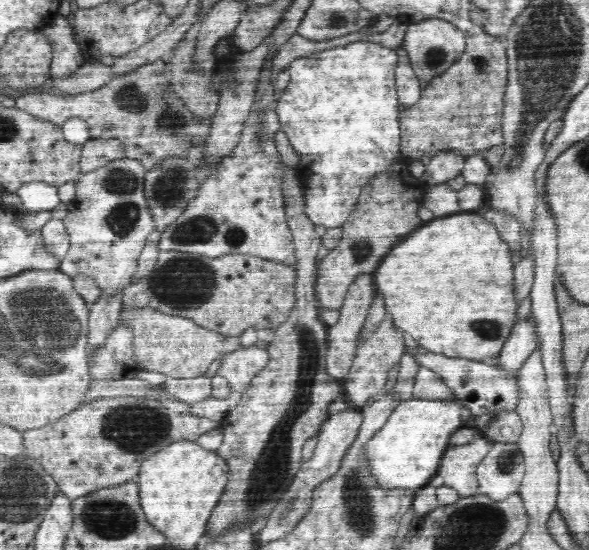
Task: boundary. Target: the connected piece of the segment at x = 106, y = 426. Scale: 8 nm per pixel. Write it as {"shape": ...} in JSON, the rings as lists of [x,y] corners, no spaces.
{"shape":[[[119,396],[97,398],[93,402],[77,407],[67,416],[49,425],[23,431],[22,437],[25,456],[40,462],[41,466],[44,466],[44,469],[56,479],[60,492],[73,500],[85,496],[90,491],[131,481],[140,473],[142,462],[158,450],[163,450],[172,442],[180,440],[196,441],[202,434],[214,429],[222,429],[222,426],[209,418],[165,408],[157,398]]]}

